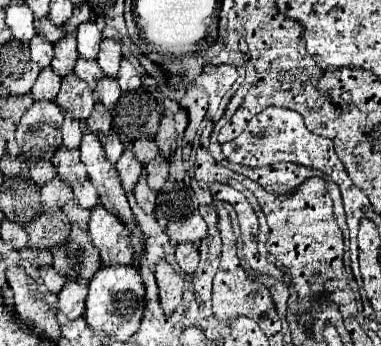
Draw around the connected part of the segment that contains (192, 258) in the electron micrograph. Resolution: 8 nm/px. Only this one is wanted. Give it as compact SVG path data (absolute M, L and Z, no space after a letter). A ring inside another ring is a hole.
M178 244L176 246L176 262L182 272L194 274L198 268L198 248L194 244Z

